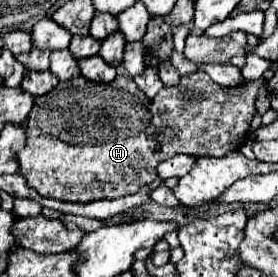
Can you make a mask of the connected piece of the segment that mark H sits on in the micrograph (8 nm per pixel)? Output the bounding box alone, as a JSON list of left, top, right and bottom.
[17,71,261,203]

